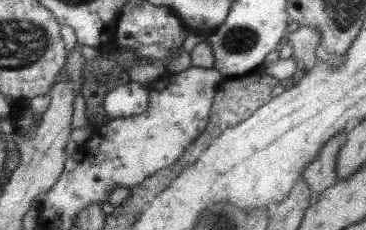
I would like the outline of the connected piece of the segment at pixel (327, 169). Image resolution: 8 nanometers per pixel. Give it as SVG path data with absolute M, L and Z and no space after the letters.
M343 129L331 137L331 140L325 142L317 154L315 160L309 162L305 166L303 172L303 180L309 184L314 197L318 196L329 186L333 186L337 181L337 153L343 147L344 139L349 133L348 130Z

